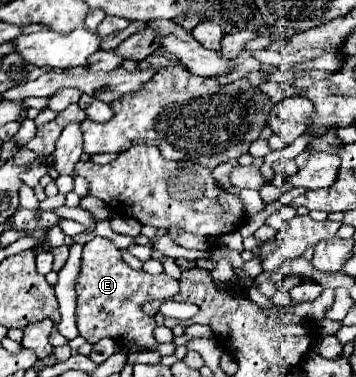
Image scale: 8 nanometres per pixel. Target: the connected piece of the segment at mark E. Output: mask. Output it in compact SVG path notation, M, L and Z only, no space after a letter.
M96 237L82 249L82 269L76 279L76 325L80 337L96 343L104 337L114 339L118 345L136 343L142 349L156 349L160 343L154 339L156 321L142 311L142 305L154 299L170 299L180 291L180 283L166 273L148 275L146 271L130 269L120 249L104 237Z

